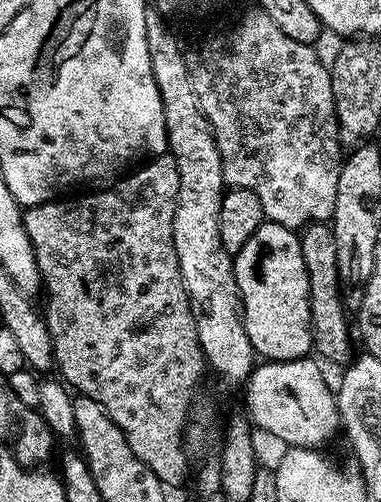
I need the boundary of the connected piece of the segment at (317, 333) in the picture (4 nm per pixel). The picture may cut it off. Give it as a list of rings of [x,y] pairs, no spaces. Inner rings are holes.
[[[316,222],[306,225],[299,232],[299,241],[301,242],[301,258],[305,258],[305,270],[309,274],[309,306],[311,307],[311,343],[314,351],[324,361],[328,360],[331,364],[340,364],[346,366],[351,363],[353,353],[351,353],[351,332],[353,336],[353,324],[347,321],[348,309],[345,307],[343,299],[343,290],[339,283],[339,270],[337,268],[337,238],[335,231],[332,230],[330,223]]]

